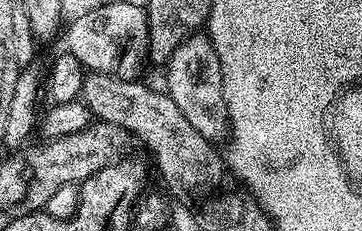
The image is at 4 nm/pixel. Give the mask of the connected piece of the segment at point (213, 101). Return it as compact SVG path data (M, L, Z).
M200 32L187 38L173 52L170 61L165 64L167 70L166 93L170 94L173 104L185 112L185 120L205 136L205 140L222 143L223 137L231 134L231 117L225 100L225 84L221 72L221 60L213 48L210 37Z

